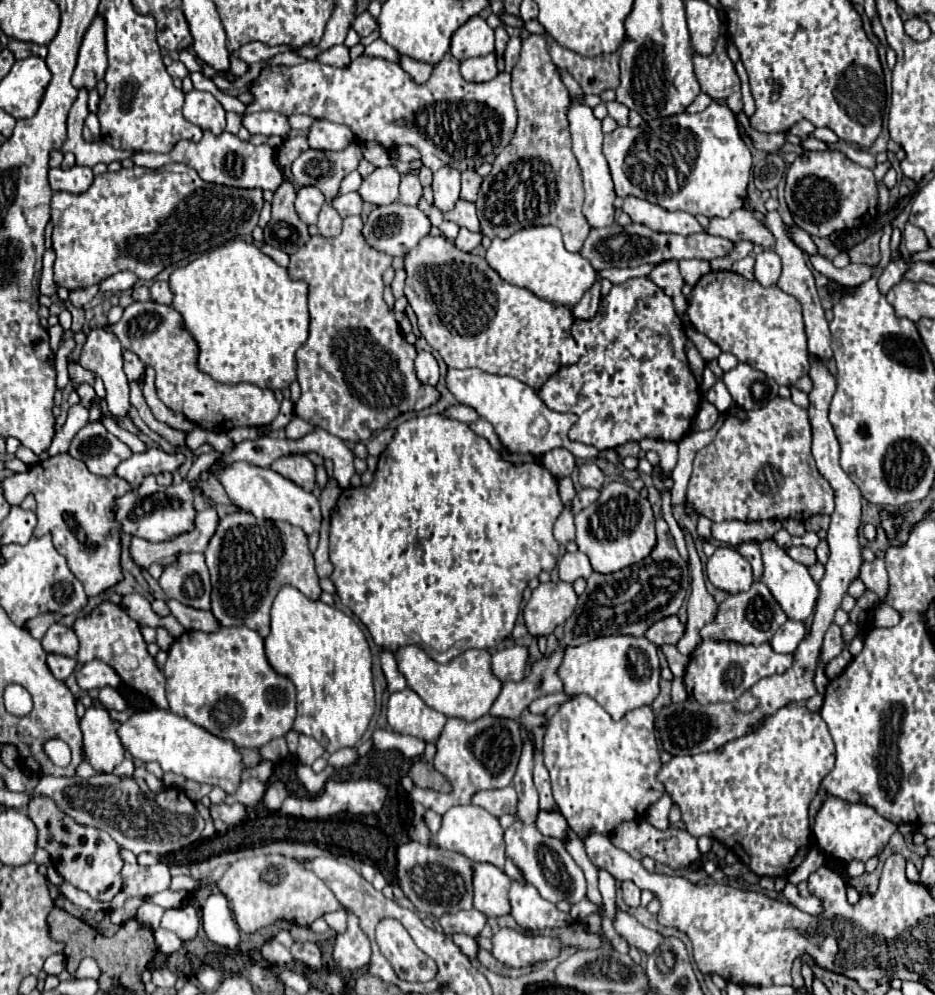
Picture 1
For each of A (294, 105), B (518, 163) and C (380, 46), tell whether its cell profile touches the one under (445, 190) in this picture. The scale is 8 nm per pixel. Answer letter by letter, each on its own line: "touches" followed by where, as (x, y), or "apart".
A: touches (448, 166)
B: apart
C: apart

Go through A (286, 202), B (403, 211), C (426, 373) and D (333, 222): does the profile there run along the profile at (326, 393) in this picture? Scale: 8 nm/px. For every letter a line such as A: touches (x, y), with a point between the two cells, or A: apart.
A: touches (301, 246)
B: touches (373, 246)
C: touches (416, 375)
D: touches (333, 236)

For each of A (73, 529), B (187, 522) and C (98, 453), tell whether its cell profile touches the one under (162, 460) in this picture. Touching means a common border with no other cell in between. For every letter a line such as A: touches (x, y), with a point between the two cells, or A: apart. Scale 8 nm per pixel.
A: touches (125, 480)
B: touches (147, 476)
C: touches (122, 462)

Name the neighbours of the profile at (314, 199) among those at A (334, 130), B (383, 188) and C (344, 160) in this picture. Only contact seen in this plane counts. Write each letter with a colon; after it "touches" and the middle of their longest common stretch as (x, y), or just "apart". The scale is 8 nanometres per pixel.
A: apart
B: apart
C: touches (317, 189)

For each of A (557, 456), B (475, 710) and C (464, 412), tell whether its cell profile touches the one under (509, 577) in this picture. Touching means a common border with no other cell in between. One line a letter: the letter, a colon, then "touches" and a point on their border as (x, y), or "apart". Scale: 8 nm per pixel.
A: touches (548, 469)
B: touches (436, 660)
C: touches (454, 418)

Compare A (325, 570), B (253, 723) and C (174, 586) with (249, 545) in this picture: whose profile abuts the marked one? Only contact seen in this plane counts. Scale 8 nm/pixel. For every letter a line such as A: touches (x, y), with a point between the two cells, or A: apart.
A: touches (314, 566)
B: touches (245, 626)
C: touches (207, 568)

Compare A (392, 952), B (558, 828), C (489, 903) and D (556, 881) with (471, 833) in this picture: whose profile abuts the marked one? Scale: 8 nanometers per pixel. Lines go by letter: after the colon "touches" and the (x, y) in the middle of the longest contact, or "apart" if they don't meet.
A: apart
B: apart
C: touches (488, 862)
D: touches (505, 843)

